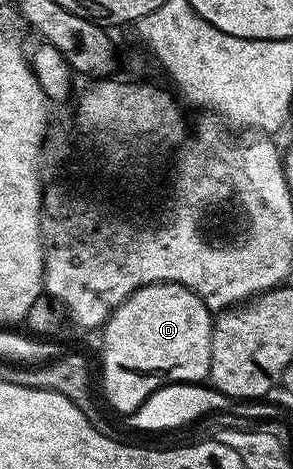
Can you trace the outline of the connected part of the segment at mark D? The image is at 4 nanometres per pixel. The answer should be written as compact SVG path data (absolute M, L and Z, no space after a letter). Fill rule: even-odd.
M154 282L137 288L119 309L107 317L103 333L103 394L119 414L135 413L154 390L176 382L199 384L211 373L211 327L213 311L189 288L176 282Z

